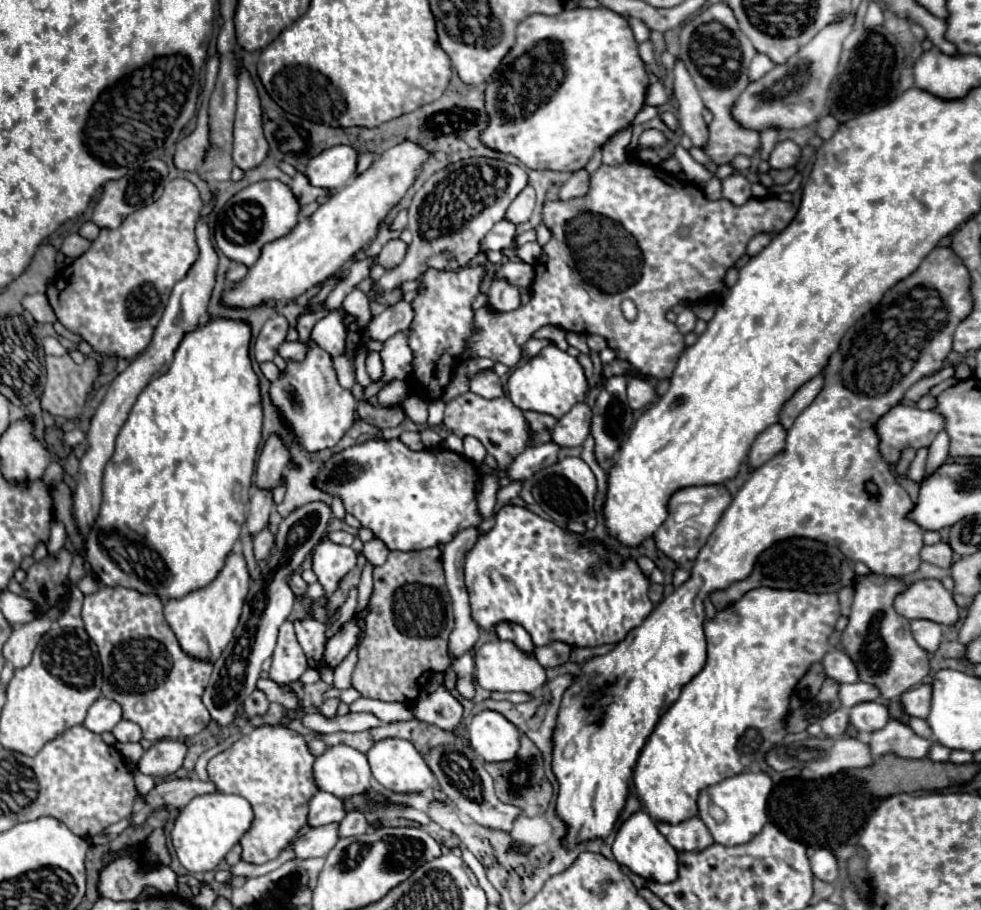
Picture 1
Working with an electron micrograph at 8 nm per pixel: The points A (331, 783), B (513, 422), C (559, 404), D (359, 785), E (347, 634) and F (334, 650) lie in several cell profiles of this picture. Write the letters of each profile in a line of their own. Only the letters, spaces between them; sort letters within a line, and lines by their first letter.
A D
B
C
E F

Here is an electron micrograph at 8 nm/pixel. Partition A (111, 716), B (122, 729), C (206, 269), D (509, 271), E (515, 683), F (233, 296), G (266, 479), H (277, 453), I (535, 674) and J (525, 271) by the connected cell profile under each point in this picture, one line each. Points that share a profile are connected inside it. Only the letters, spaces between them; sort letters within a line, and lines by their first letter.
A
B
C
D J
E I
F
G H

